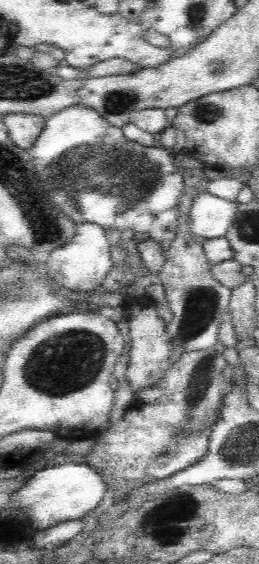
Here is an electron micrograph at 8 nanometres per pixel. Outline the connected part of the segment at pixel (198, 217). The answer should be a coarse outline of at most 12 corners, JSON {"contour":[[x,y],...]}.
{"contour":[[208,191],[191,206],[190,229],[202,241],[224,237],[238,204]]}

